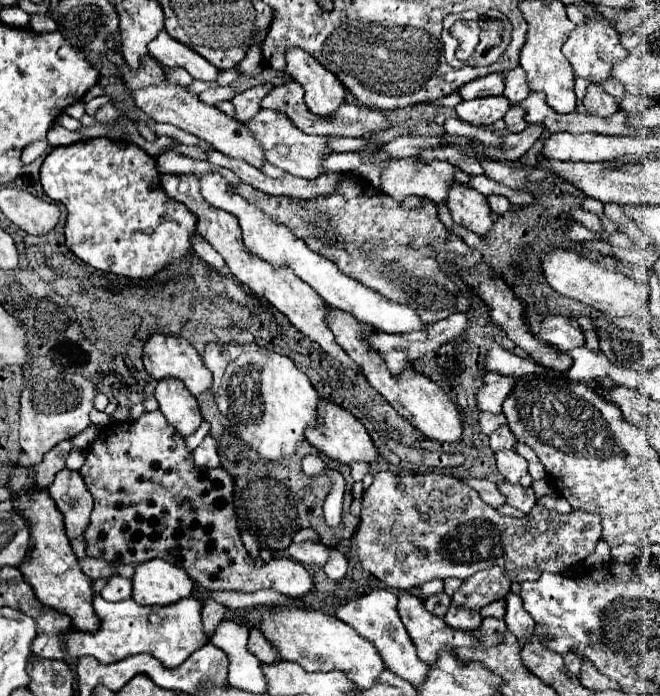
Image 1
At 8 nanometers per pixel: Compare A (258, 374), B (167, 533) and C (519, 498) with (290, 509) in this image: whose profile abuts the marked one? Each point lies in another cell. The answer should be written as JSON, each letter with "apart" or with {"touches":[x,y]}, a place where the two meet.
{"A":{"touches":[259,454]},"B":{"touches":[231,497]},"C":"apart"}

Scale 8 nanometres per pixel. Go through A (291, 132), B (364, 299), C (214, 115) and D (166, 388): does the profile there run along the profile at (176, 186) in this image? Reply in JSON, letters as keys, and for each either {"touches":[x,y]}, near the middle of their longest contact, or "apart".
{"A":"apart","B":{"touches":[254,253]},"C":"apart","D":"apart"}

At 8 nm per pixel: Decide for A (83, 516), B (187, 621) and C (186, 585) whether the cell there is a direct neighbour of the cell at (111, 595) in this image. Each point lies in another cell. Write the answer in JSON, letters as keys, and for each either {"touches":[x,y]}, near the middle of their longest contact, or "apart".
{"A":"apart","B":{"touches":[113,601]},"C":{"touches":[132,588]}}

